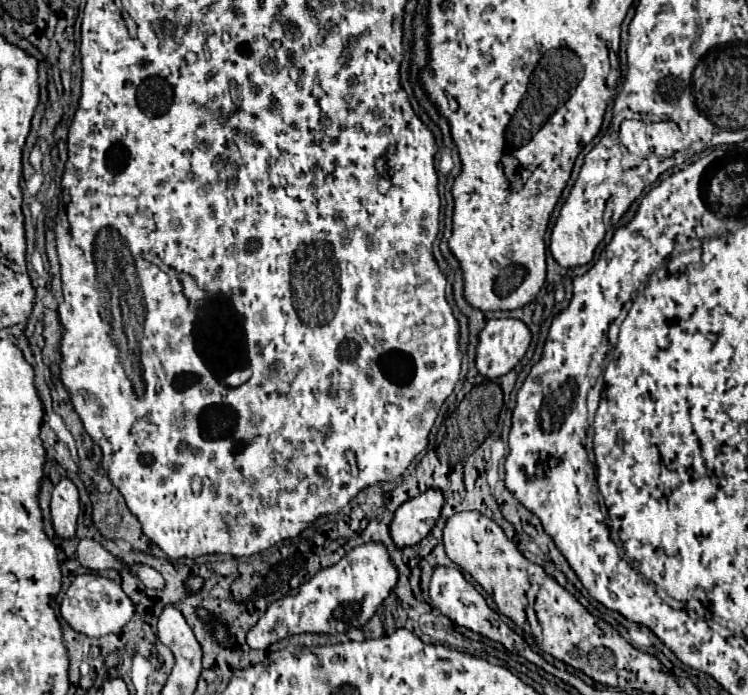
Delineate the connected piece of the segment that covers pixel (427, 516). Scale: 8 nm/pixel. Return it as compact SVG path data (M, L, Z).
M430 489L400 505L392 519L392 539L398 547L420 543L436 525L446 503L444 491Z

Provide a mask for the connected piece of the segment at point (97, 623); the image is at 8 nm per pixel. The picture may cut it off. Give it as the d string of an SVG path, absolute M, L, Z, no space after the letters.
M84 573L78 575L68 587L60 605L60 613L74 631L88 637L102 637L108 633L118 633L132 619L134 605L118 583L96 573Z

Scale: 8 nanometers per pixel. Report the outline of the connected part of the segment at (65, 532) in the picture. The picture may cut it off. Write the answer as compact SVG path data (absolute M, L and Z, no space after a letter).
M62 479L52 493L52 525L60 539L76 537L76 521L80 513L78 489L70 479Z

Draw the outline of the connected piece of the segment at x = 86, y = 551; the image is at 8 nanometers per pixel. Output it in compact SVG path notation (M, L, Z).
M80 539L78 541L78 561L82 567L90 571L102 571L102 569L120 569L122 563L118 563L100 543L94 539Z

